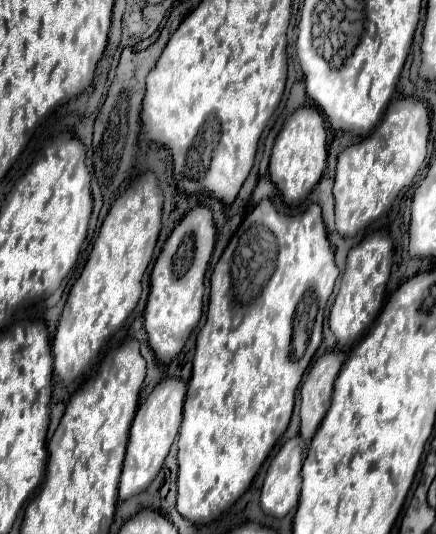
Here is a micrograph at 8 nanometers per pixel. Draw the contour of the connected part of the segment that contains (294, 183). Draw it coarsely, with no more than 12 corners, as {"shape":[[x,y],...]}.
{"shape":[[316,107],[296,109],[276,137],[270,179],[300,203],[326,169]]}

